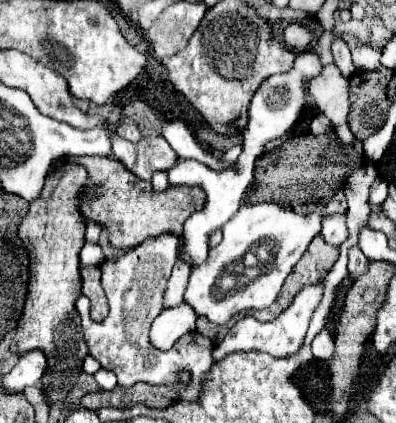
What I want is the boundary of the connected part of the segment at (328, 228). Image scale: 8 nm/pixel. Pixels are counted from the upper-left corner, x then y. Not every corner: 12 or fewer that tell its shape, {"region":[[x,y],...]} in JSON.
{"region":[[344,215],[322,223],[322,239],[340,247],[348,239]]}

